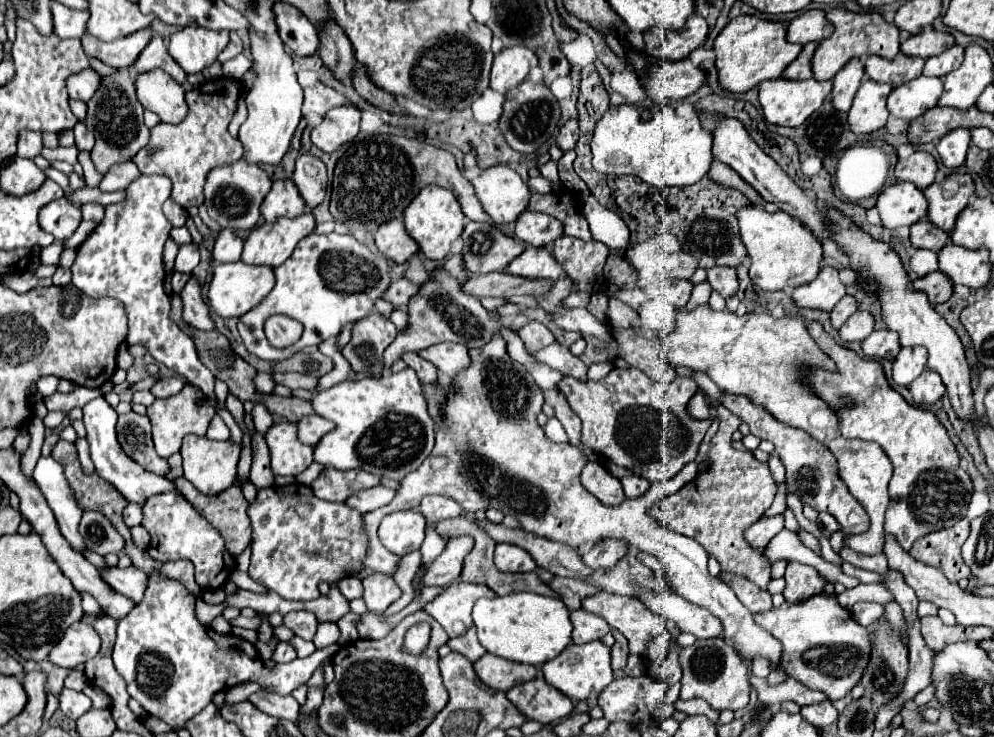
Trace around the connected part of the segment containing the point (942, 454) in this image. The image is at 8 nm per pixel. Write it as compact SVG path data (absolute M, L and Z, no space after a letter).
M819 322L809 324L809 334L839 368L837 374L817 370L817 378L809 374L809 382L817 386L817 394L821 394L841 418L841 434L845 434L845 438L877 442L893 462L885 532L893 534L903 550L909 552L913 542L921 536L949 528L965 518L973 484L969 474L959 466L959 454L937 416L929 410L909 406L903 396L887 384L879 362L863 360L853 350L839 346Z

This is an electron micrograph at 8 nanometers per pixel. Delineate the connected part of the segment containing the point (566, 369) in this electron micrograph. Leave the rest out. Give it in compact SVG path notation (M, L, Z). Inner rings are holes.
M555 342L555 346L547 346L545 350L539 350L535 354L535 358L539 362L545 362L551 368L559 370L563 376L573 376L577 380L587 380L587 368L589 366L581 358L573 356L567 346L561 346L561 344Z

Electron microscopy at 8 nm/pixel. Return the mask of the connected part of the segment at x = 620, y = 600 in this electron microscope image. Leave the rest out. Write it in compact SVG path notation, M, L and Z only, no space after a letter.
M599 592L581 600L581 606L593 614L603 616L611 628L619 630L629 640L631 654L643 654L647 642L655 636L659 616L649 612L639 600L619 594Z

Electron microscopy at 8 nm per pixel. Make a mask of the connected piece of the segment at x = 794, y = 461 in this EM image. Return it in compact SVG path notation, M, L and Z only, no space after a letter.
M694 371L693 380L699 388L709 394L712 400L721 402L733 414L739 416L739 412L749 412L751 434L775 444L775 452L779 454L779 458L787 470L785 484L787 484L789 492L797 494L801 502L817 508L819 512L829 512L831 516L835 516L835 520L841 524L845 534L861 534L861 532L869 530L869 516L867 516L865 508L849 494L849 488L845 486L845 482L841 482L841 478L837 474L835 456L821 442L811 438L805 430L799 430L799 428L787 426L783 422L777 422L775 418L769 418L769 414L765 414L765 410L761 410L759 406L753 406L753 402L749 402L747 398L739 398L735 394L723 394L709 376L703 372Z

